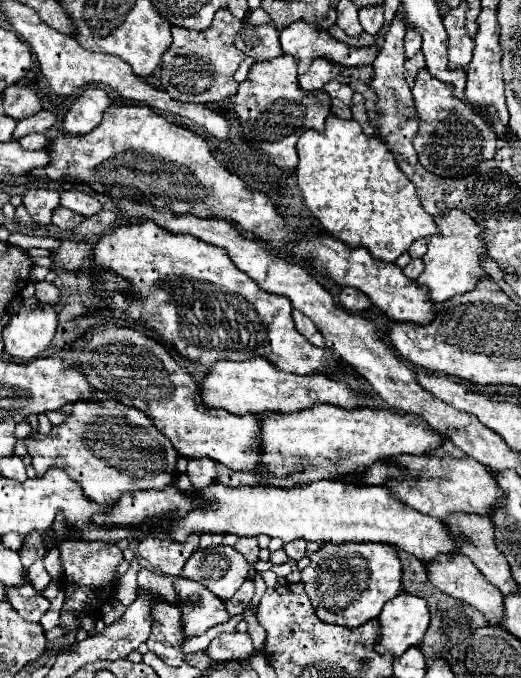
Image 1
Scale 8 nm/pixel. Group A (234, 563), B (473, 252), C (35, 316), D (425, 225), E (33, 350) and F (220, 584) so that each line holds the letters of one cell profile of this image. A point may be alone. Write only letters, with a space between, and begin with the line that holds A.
A F
B
C E
D

